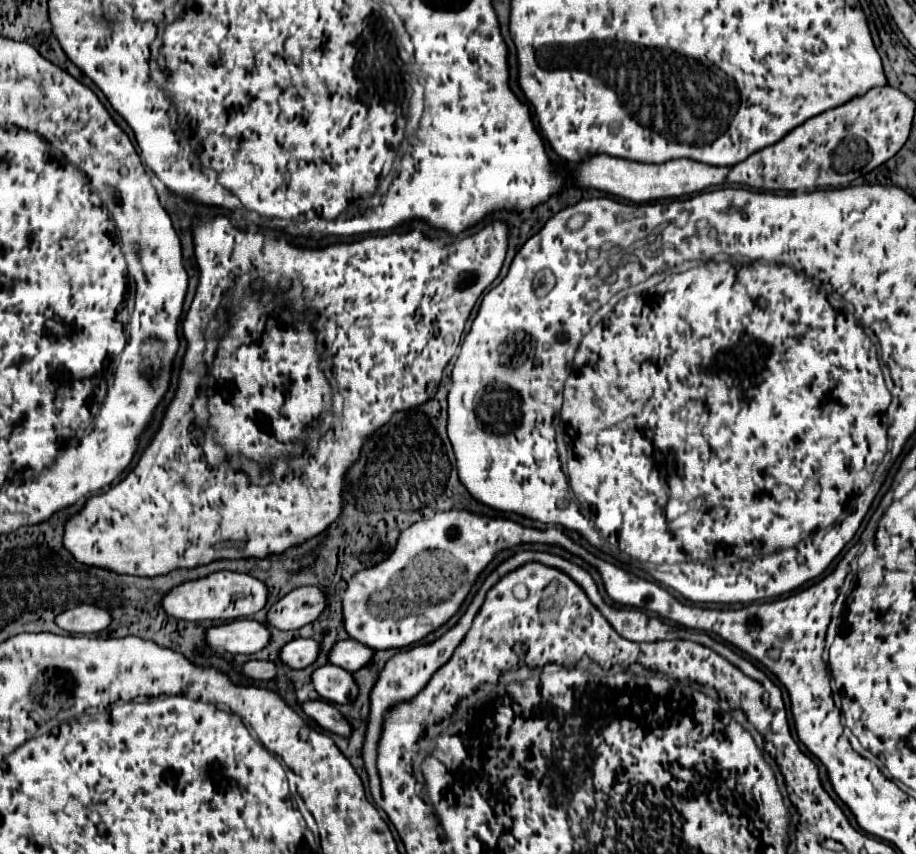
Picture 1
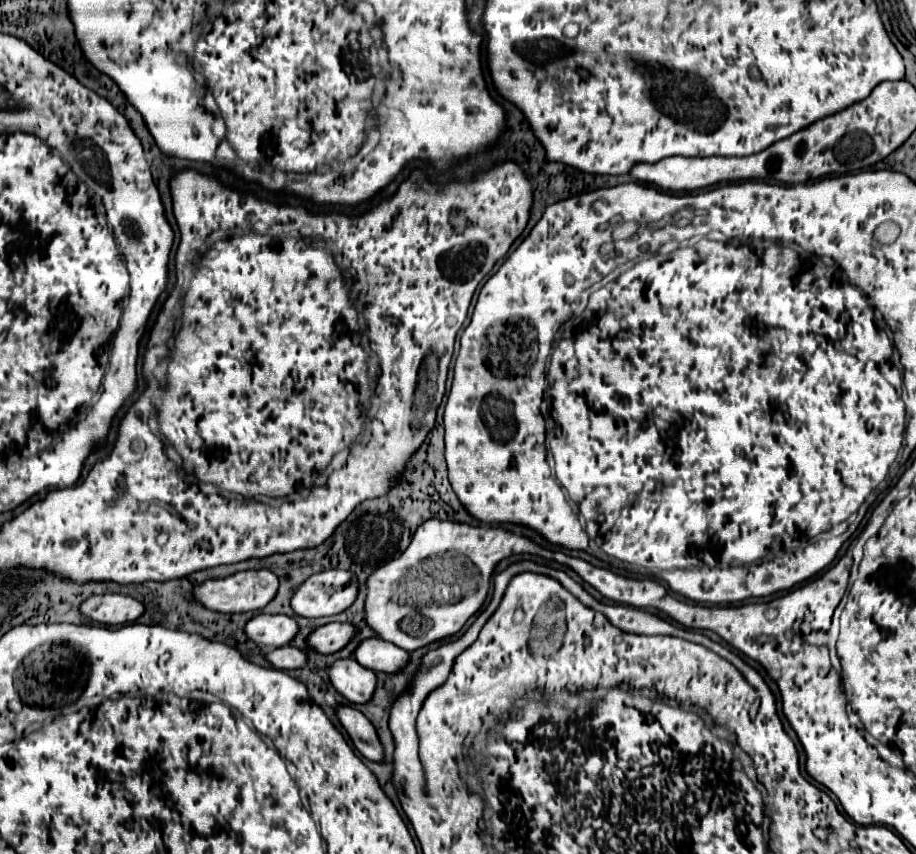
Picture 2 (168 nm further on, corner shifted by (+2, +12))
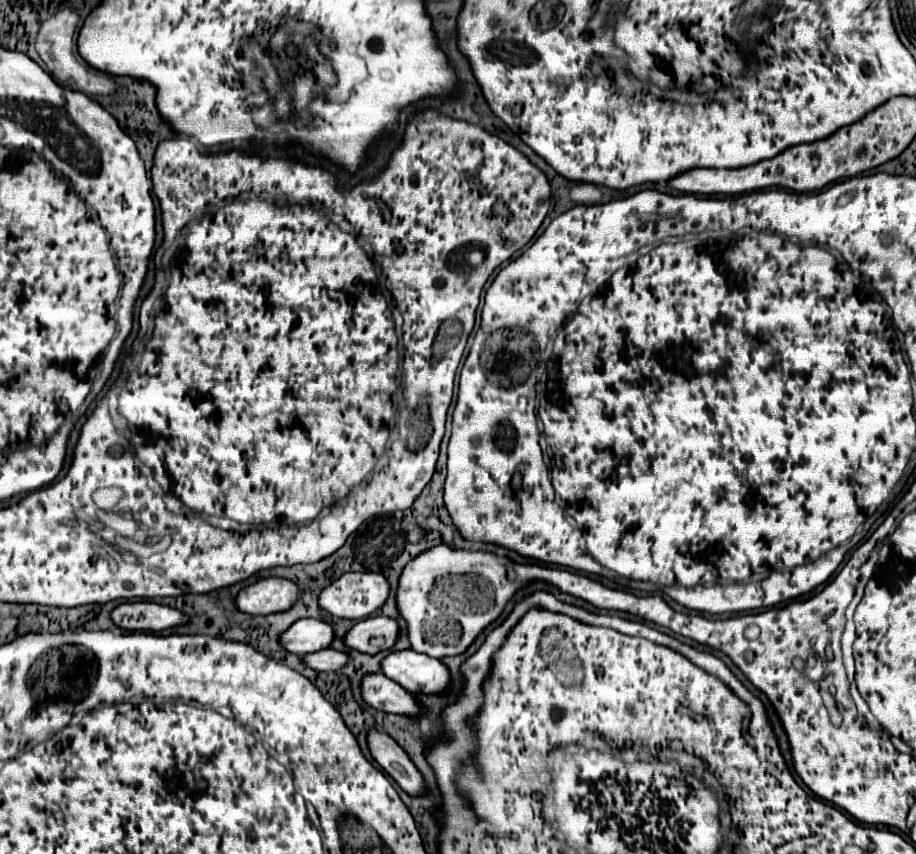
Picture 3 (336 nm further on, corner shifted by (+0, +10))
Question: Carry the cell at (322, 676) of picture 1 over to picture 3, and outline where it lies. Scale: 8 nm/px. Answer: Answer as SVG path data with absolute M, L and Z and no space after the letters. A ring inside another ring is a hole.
M382 672L364 674L360 682L360 692L362 700L376 710L406 714L412 718L420 714L420 706L414 700L414 696L402 686L398 686L398 682L386 678Z

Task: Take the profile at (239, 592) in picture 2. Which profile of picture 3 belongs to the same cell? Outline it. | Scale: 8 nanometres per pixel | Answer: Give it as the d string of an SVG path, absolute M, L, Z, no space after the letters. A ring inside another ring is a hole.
M262 578L250 586L244 586L234 598L234 606L240 612L258 616L288 610L298 598L300 590L286 578Z

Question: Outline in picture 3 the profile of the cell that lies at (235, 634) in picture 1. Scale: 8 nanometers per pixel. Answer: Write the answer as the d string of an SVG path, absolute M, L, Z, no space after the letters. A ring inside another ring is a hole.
M300 618L280 634L280 644L292 654L308 654L328 648L332 642L332 628L328 622L314 618Z

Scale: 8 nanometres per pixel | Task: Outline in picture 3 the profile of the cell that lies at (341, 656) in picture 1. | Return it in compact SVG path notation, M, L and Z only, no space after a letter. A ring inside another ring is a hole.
M392 650L382 662L380 670L384 676L398 682L408 692L444 692L448 688L450 676L448 668L426 654L414 650Z

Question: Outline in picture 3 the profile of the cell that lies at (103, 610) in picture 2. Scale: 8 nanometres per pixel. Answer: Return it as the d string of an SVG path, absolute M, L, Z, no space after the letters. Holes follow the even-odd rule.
M124 602L110 612L118 628L134 632L160 632L186 622L186 616L156 602Z

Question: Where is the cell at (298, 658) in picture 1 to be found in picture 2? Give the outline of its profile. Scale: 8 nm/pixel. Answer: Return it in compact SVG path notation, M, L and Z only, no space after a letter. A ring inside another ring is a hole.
M332 622L310 634L308 646L318 650L320 654L334 654L342 650L356 636L356 632L358 628L350 622Z

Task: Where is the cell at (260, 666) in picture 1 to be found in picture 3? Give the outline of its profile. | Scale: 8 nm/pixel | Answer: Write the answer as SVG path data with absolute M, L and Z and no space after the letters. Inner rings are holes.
M326 648L326 650L312 652L312 654L304 654L302 662L316 672L336 672L348 662L348 656L344 652L336 652L336 650Z

